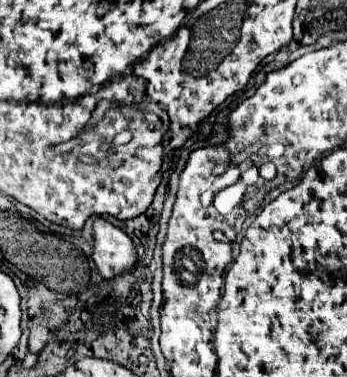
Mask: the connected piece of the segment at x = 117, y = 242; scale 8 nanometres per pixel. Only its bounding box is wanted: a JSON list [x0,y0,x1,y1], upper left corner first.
[92,218,136,278]

